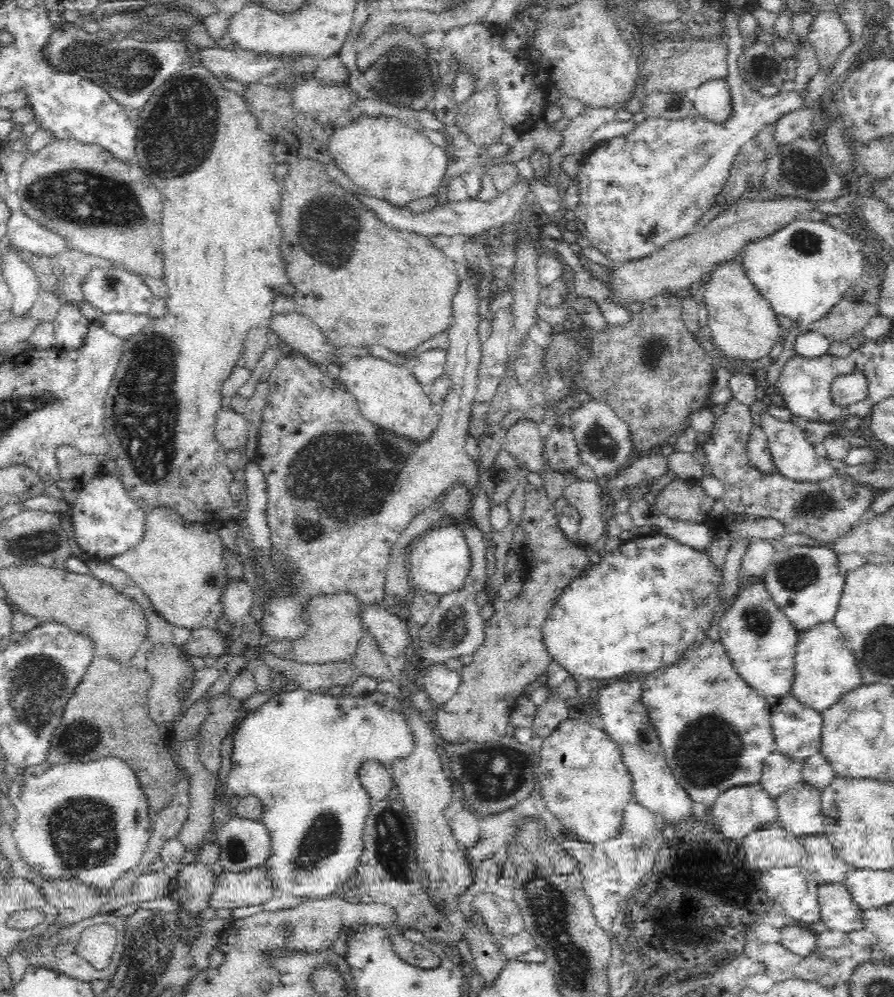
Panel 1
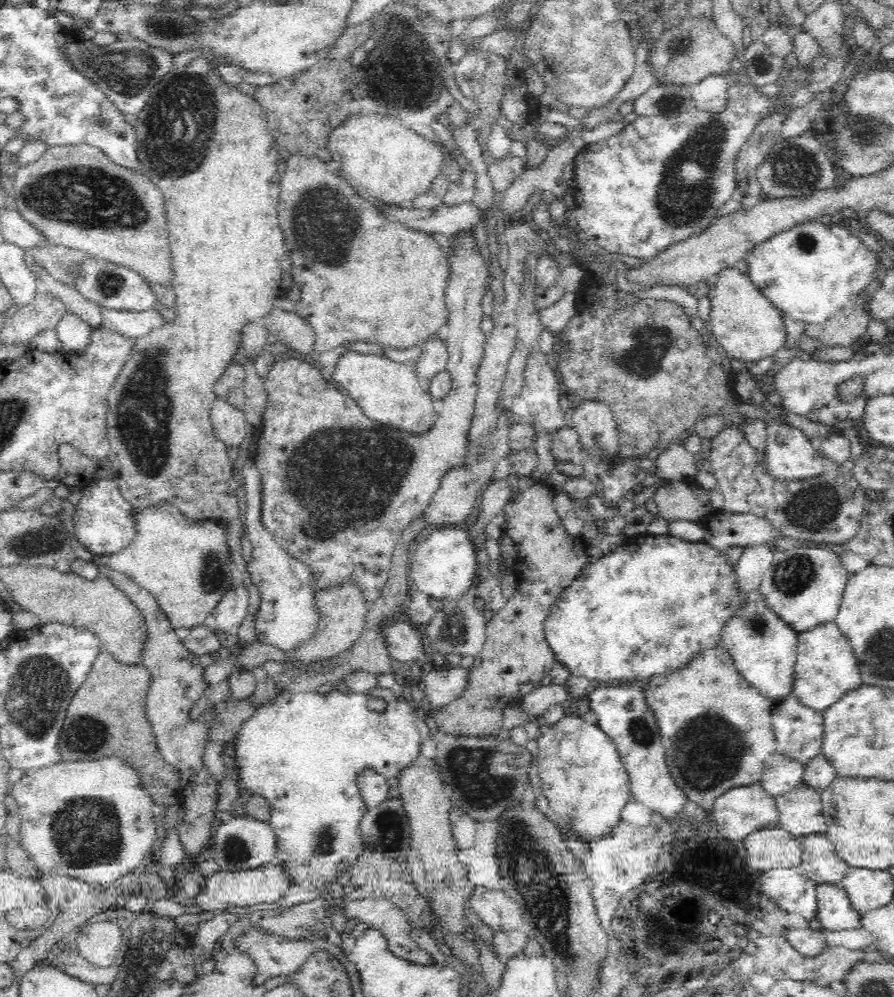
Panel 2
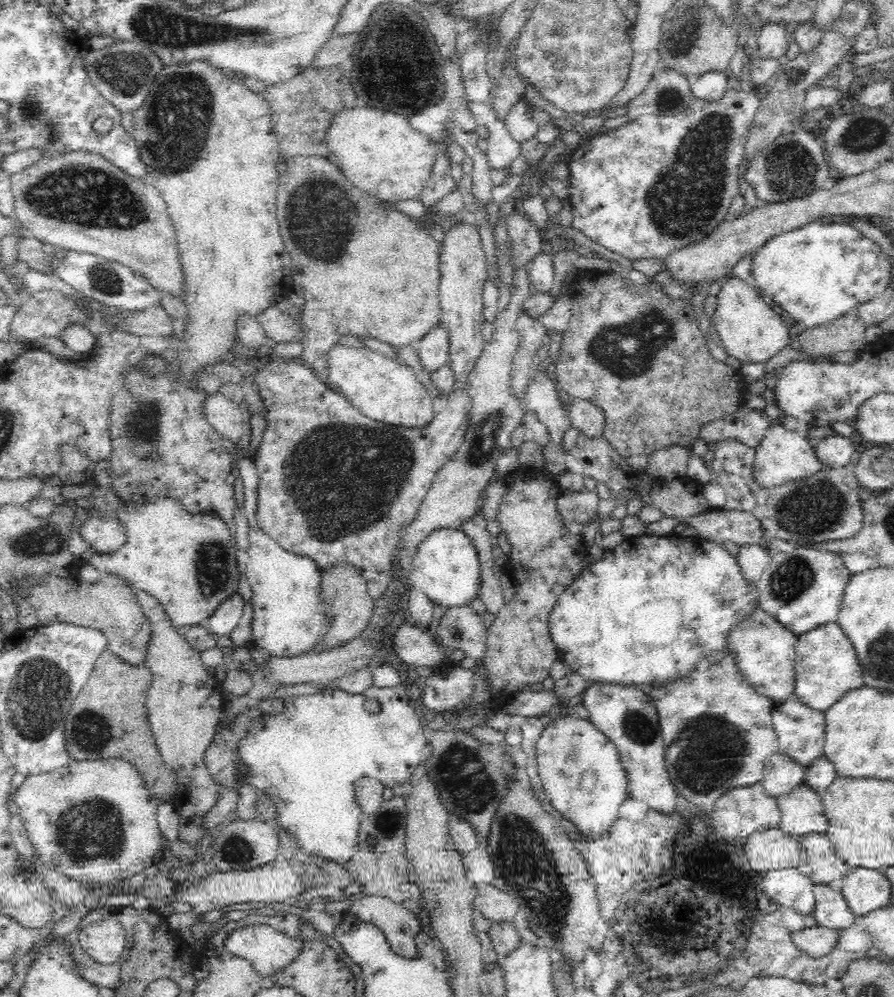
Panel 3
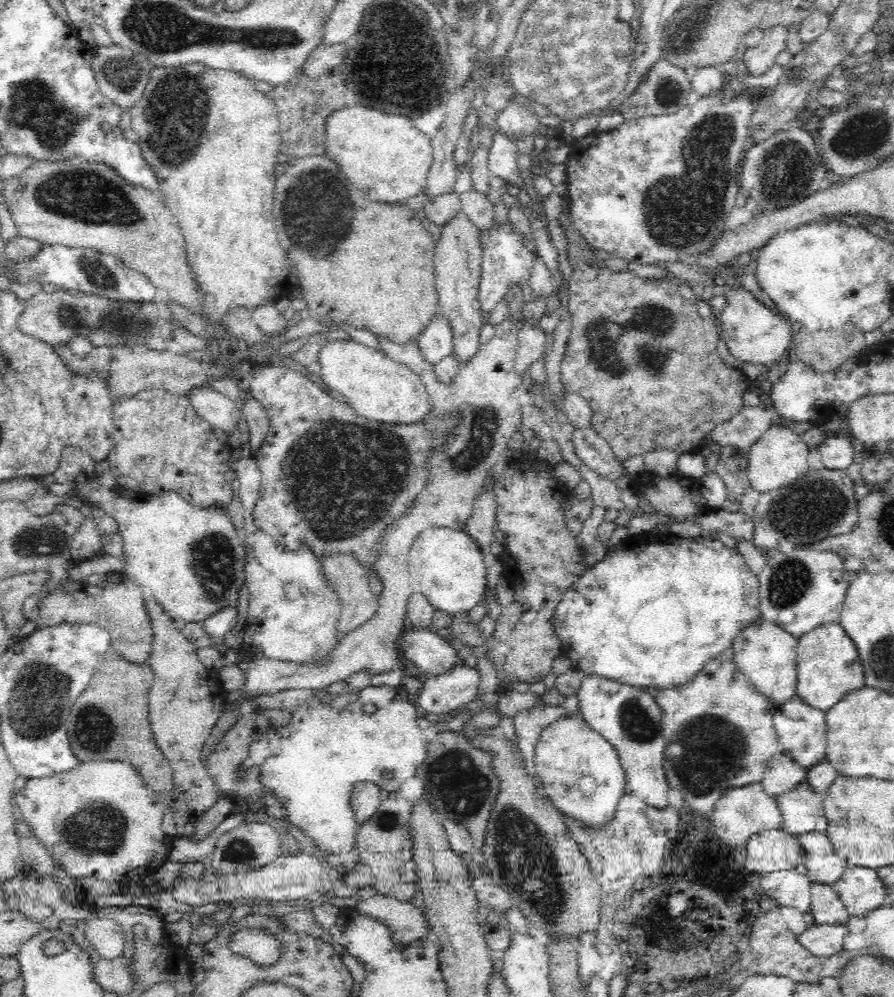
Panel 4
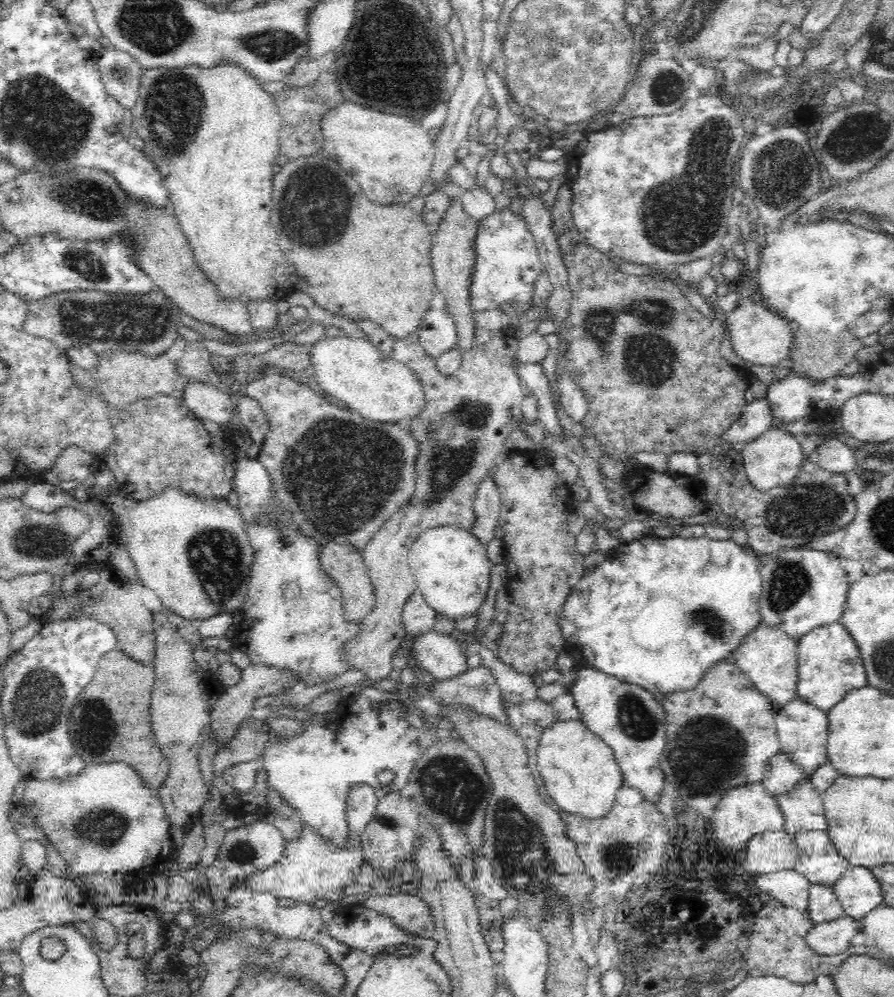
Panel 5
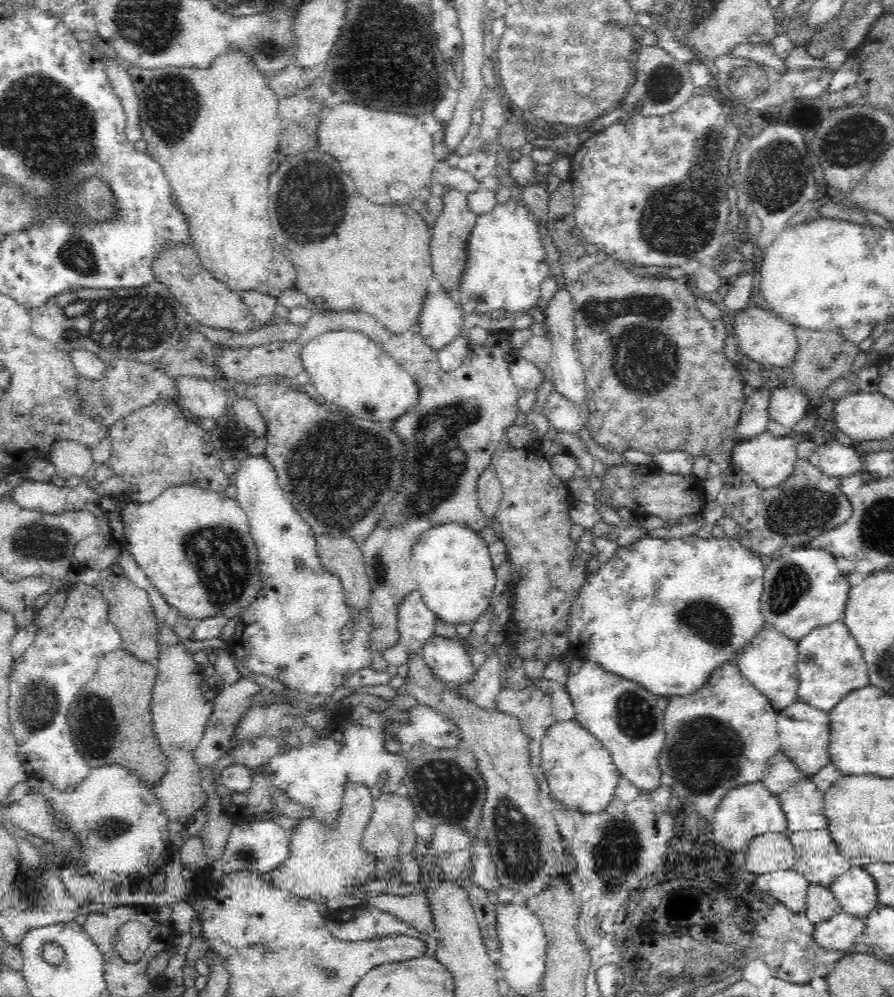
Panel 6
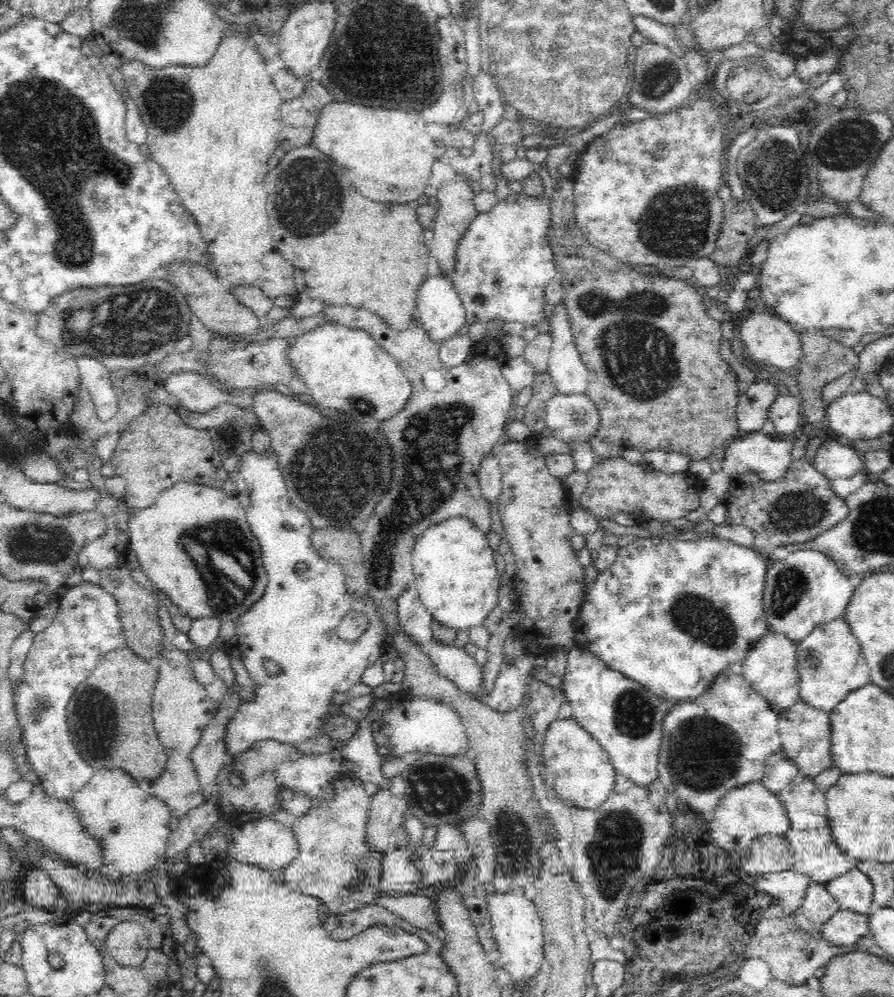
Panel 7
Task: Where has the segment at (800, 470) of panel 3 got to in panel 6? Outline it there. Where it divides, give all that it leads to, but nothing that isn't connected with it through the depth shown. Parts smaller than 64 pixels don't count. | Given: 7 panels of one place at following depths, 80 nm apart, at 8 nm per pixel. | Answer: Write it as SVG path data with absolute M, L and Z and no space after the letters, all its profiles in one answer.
M763 432L750 440L737 442L732 450L731 463L748 473L761 489L776 488L788 481L796 470L796 462L799 460L796 446L798 440L791 434L779 437L772 432Z

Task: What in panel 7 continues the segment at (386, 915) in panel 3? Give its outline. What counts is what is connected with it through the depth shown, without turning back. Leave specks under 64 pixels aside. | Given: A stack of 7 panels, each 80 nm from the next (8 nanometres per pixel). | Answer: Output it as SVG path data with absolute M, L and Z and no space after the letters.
M428 892L398 897L376 897L375 904L420 930L441 934L436 905Z

